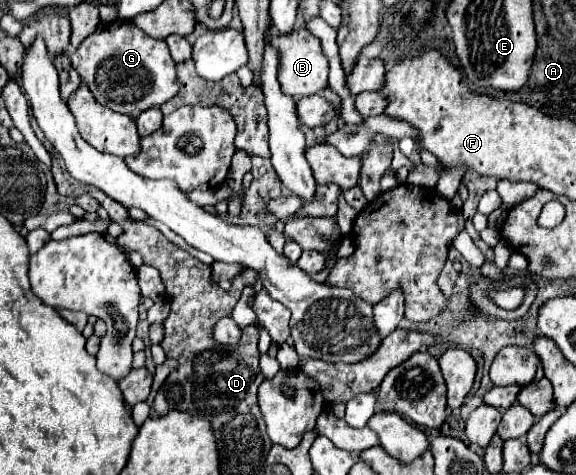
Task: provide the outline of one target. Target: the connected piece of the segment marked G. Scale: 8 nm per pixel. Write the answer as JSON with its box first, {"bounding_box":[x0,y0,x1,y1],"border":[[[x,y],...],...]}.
{"bounding_box":[69,20,179,118],"border":[[[127,20],[111,22],[101,32],[87,36],[69,60],[99,104],[131,118],[143,110],[161,106],[179,90],[175,62],[169,56],[167,44],[147,36]]]}

